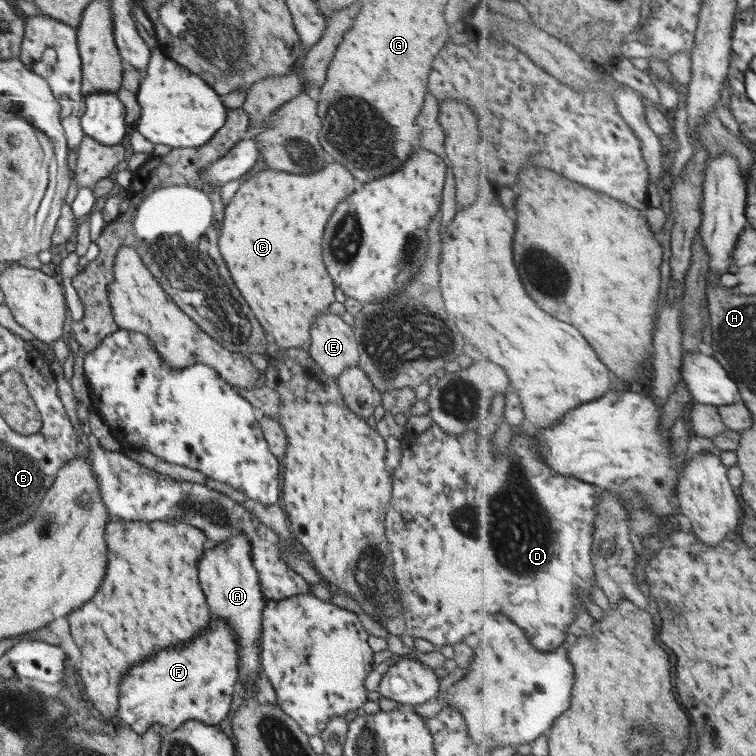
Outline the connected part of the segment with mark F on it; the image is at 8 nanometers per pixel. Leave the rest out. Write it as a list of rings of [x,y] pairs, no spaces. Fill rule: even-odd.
[[[211,615],[207,630],[185,642],[185,646],[157,650],[155,658],[149,656],[145,662],[131,666],[119,682],[116,725],[131,727],[136,734],[142,734],[151,725],[175,730],[187,720],[217,726],[229,712],[233,686],[237,686],[237,638],[227,622]]]

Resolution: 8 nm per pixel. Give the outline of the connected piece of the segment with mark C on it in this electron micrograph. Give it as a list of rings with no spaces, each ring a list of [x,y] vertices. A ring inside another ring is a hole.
[[[329,159],[321,170],[305,176],[282,174],[273,169],[260,170],[241,182],[231,200],[224,205],[225,226],[221,226],[218,236],[219,252],[227,264],[231,280],[261,324],[260,328],[281,349],[308,349],[314,321],[322,314],[327,314],[329,304],[335,301],[333,282],[321,262],[321,236],[335,206],[345,200],[357,185],[347,169]]]

